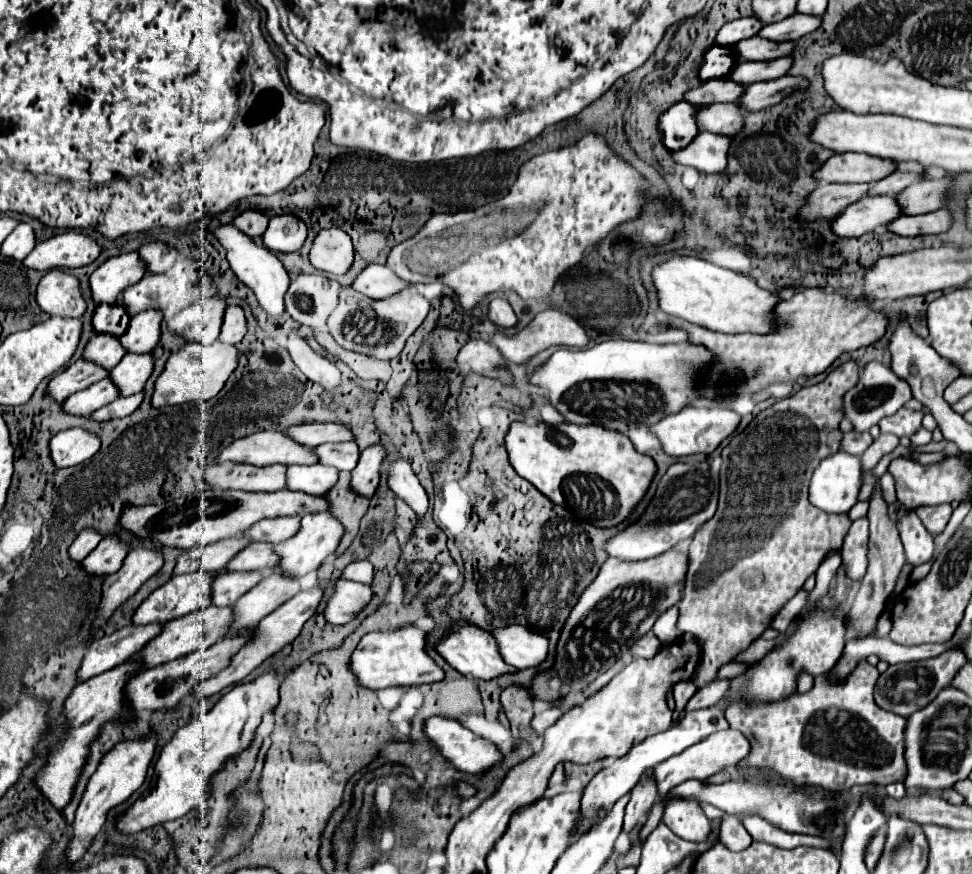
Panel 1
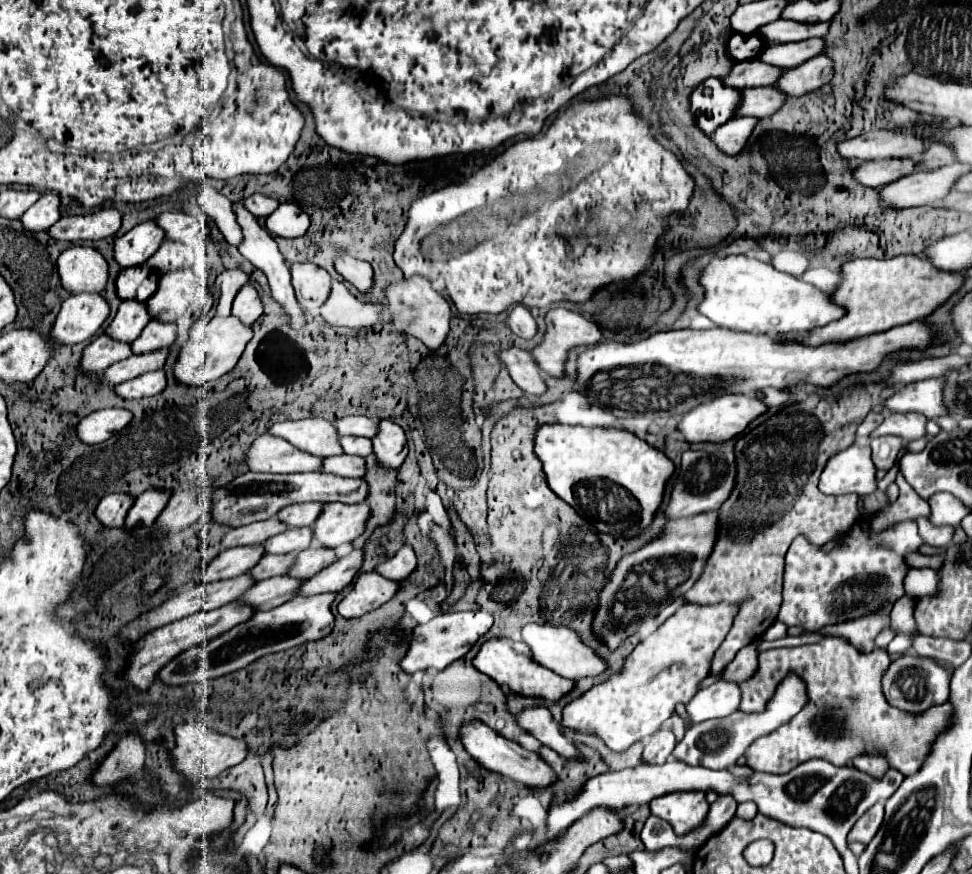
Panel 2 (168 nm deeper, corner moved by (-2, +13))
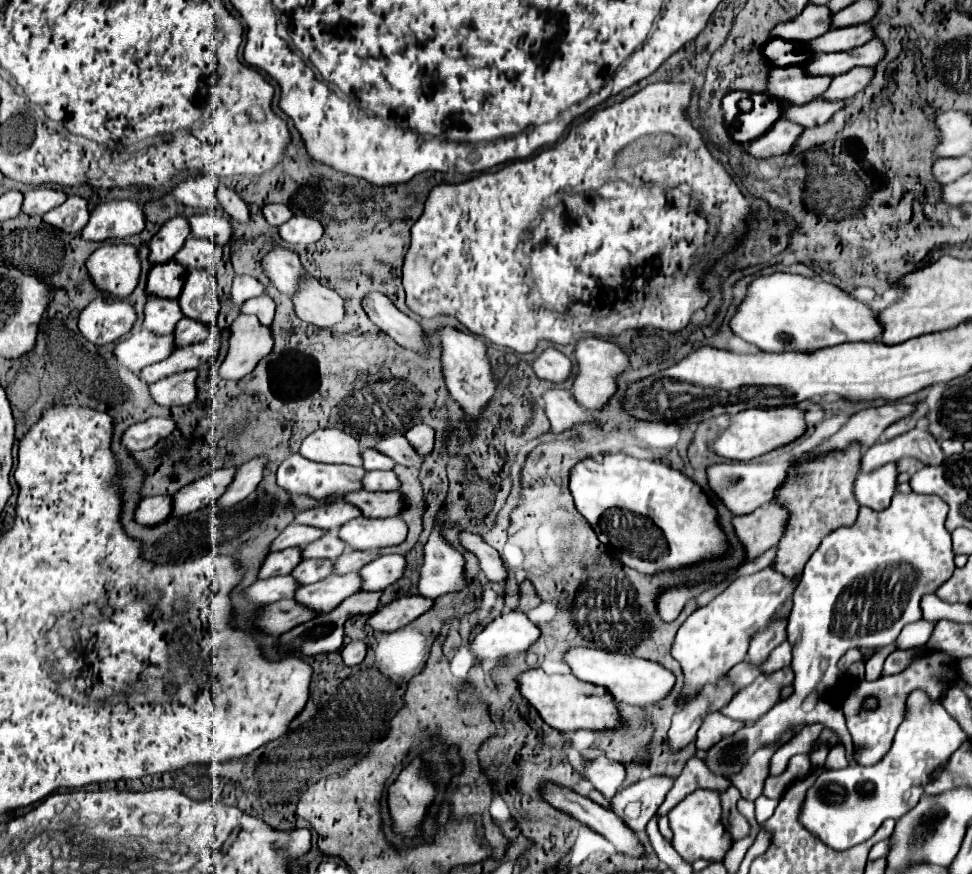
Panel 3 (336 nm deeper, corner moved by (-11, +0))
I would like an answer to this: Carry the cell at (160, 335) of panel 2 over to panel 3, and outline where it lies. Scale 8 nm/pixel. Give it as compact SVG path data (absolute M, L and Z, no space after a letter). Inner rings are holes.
M182 318L174 330L174 348L182 348L182 346L202 342L206 336L208 336L208 328L204 324L200 324L196 320Z

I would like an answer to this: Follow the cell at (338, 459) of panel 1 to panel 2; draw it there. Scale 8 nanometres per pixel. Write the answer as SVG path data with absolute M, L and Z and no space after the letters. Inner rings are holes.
M341 437L341 447L347 455L367 457L373 453L373 443L371 439L365 439L365 437Z

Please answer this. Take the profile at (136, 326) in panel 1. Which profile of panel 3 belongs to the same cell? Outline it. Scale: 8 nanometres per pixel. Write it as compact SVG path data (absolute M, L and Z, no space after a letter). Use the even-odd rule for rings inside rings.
M192 270L184 282L178 304L186 318L206 324L220 310L216 294L216 274L210 270Z

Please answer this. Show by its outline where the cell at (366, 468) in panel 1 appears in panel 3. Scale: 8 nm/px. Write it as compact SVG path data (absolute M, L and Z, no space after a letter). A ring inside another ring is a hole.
M416 424L404 436L416 448L416 452L420 452L420 456L428 456L432 452L432 446L434 446L434 430L430 426Z

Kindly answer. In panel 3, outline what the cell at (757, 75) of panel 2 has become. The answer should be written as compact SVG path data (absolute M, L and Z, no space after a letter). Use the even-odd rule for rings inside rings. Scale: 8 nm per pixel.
M800 66L772 68L764 94L780 102L806 104L818 98L828 88L828 82L832 82L830 76L806 76Z

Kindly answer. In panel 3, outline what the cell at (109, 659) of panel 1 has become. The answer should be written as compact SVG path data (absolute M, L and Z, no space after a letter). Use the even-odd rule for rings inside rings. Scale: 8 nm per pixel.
M280 576L280 578L268 578L268 580L258 580L252 586L248 586L242 596L252 602L252 604L272 604L282 598L294 598L294 592L300 586L292 576Z

